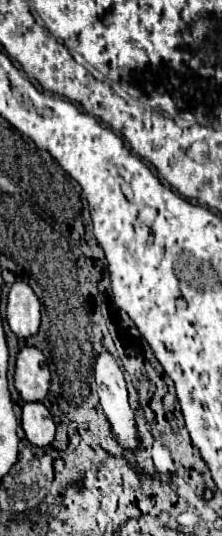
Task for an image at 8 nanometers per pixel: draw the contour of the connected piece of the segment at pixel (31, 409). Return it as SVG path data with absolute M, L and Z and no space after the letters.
M39 401L37 403L25 403L21 425L25 429L27 439L33 445L45 447L53 441L53 435L55 435L53 415L49 413L49 409L43 403L39 403Z

